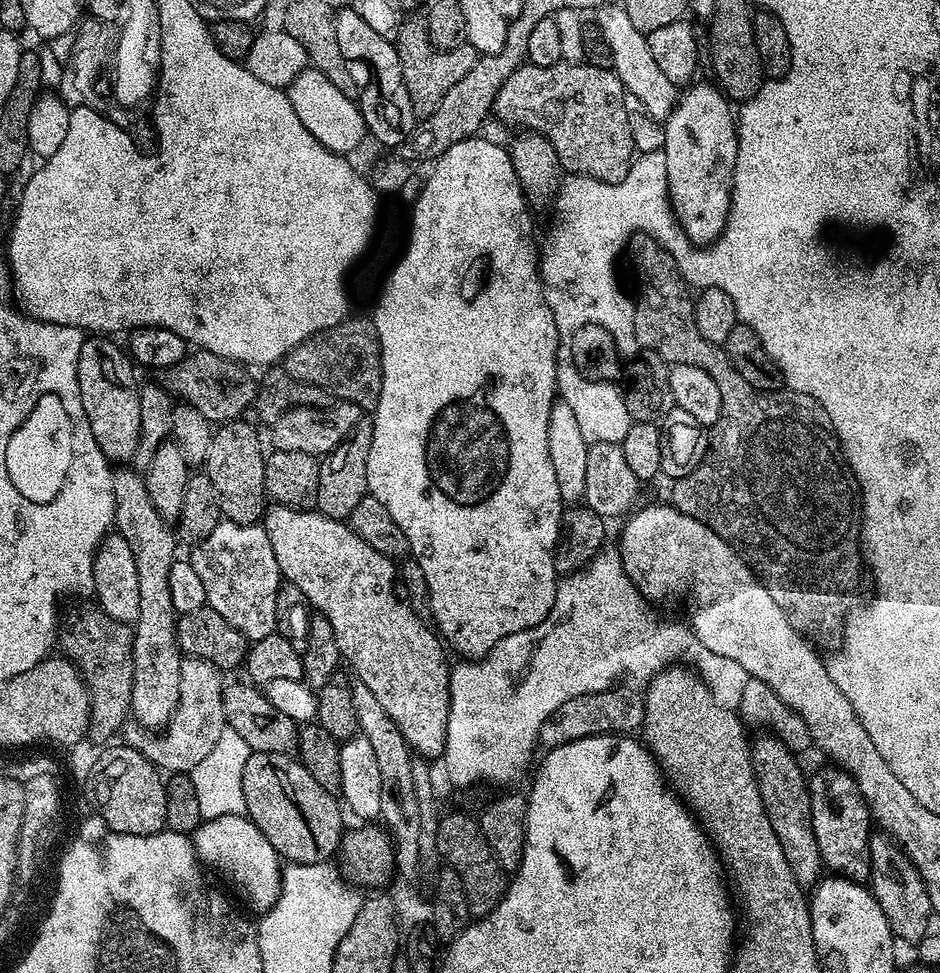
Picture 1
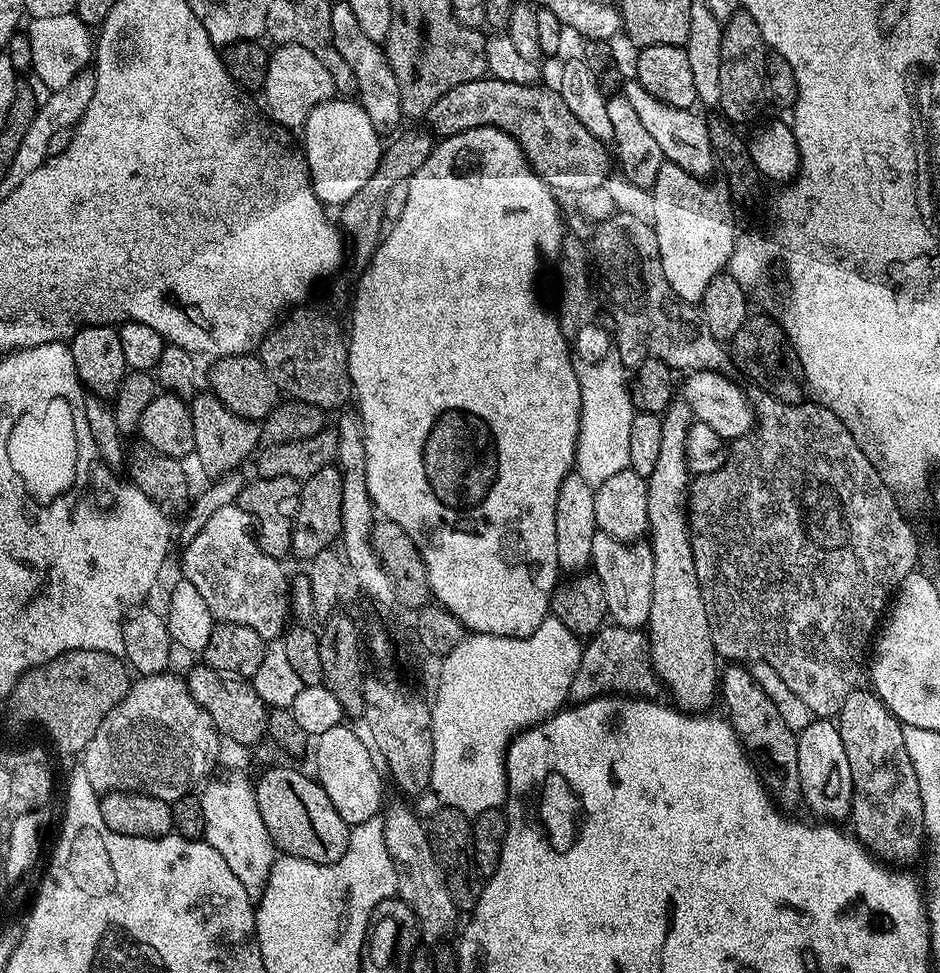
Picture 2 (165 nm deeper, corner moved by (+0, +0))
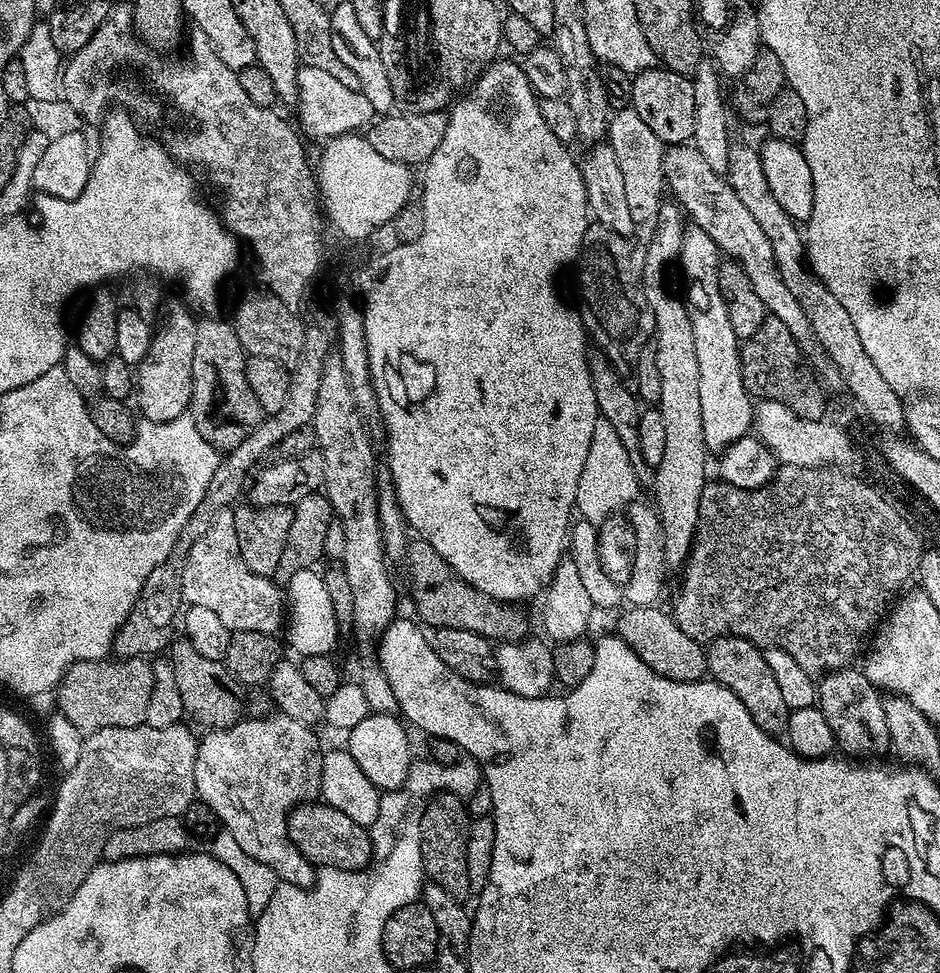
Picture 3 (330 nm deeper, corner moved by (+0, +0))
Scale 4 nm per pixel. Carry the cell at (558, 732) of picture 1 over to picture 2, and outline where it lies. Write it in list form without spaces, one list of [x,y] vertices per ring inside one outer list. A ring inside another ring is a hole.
[[[605,626],[583,645],[580,665],[568,691],[568,700],[585,704],[599,696],[635,694],[645,700],[659,701],[660,692],[662,696],[662,685],[648,653],[647,635],[639,628]]]

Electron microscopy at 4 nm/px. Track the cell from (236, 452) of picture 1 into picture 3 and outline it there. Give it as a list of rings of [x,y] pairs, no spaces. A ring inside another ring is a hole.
[[[204,318],[197,323],[196,337],[194,338],[194,366],[192,367],[192,403],[190,405],[190,415],[194,423],[198,426],[198,434],[202,434],[202,438],[206,438],[206,442],[210,442],[217,450],[227,450],[238,446],[238,442],[242,442],[242,438],[246,438],[250,434],[254,434],[254,430],[263,422],[265,413],[262,406],[258,402],[258,398],[254,398],[254,390],[250,390],[250,382],[246,382],[246,353],[242,342],[238,342],[238,334],[232,329],[231,323],[227,319],[212,320],[216,318]]]

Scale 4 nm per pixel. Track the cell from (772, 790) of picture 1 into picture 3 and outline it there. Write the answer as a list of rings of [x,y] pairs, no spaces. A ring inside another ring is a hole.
[[[723,636],[707,645],[708,676],[722,686],[726,686],[750,710],[750,718],[766,730],[766,734],[777,738],[783,737],[788,730],[788,714],[790,709],[778,687],[778,681],[766,663],[762,649],[754,642],[741,636]]]

